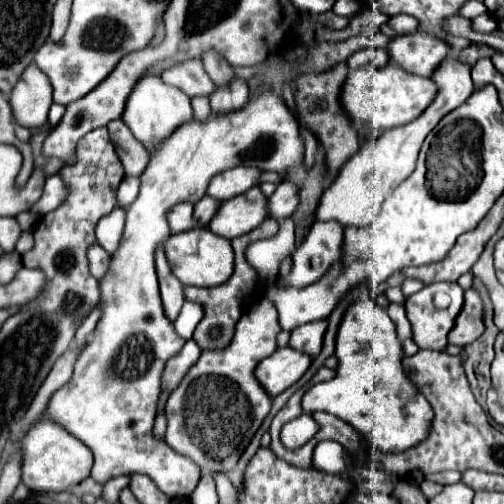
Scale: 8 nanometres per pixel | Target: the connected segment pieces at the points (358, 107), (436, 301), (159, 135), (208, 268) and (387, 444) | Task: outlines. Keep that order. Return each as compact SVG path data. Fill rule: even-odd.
M387 63L383 69L359 67L353 73L349 73L347 81L343 83L341 101L343 101L343 109L347 109L347 115L353 123L363 121L371 129L383 131L383 129L405 125L415 117L419 117L425 111L425 107L433 101L435 93L437 93L437 85L431 79L411 75L399 69L397 65ZM365 69L369 71L367 89L365 89Z
M429 283L419 293L411 295L405 301L407 319L413 329L413 341L419 349L441 351L447 345L447 333L453 327L453 321L463 305L463 289L457 283Z
M147 73L135 83L133 93L129 93L121 119L145 147L151 147L153 143L169 137L173 129L177 129L191 117L193 117L193 109L191 109L189 97L181 89L175 89L173 85L167 85L165 81L161 81L161 75Z
M189 229L187 233L175 233L163 243L167 261L171 265L173 275L183 285L195 285L195 287L215 287L219 283L225 283L233 273L233 249L229 239L223 239L209 229Z
M373 299L353 301L347 307L347 311L341 319L341 325L339 325L335 355L339 359L335 379L313 385L303 395L303 411L307 415L313 411L327 411L327 413L347 421L349 425L353 425L369 441L369 445L375 451L385 451L385 453L399 453L427 437L427 431L429 431L429 425L433 419L433 409L431 409L429 401L419 393L419 389L403 373L401 343L395 335L393 321L385 313L385 307L377 305Z

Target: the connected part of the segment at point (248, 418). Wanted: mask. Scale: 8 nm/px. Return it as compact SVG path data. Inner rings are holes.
M269 299L259 301L239 319L231 345L223 351L203 351L181 385L169 395L165 407L165 441L171 449L189 457L203 473L227 475L267 417L271 397L267 397L265 389L257 383L253 369L275 351L279 331L275 305Z

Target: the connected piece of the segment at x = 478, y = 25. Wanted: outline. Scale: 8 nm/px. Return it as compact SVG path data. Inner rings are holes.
M488 13L477 16L472 20L473 29L480 33L491 33L498 27L497 20L492 17Z

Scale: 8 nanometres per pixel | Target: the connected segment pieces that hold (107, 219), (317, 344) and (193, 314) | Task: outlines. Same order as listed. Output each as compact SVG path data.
M109 213L99 219L95 227L95 237L97 243L107 251L113 253L119 247L119 241L123 235L125 226L125 216L123 213Z
M325 319L293 329L291 339L289 339L289 347L295 347L295 351L301 351L301 353L305 353L309 357L315 357L321 351L325 329L327 329Z
M185 301L185 305L179 311L177 321L173 323L173 329L175 333L179 333L179 337L185 337L185 341L189 341L201 319L203 319L203 307L191 301Z

